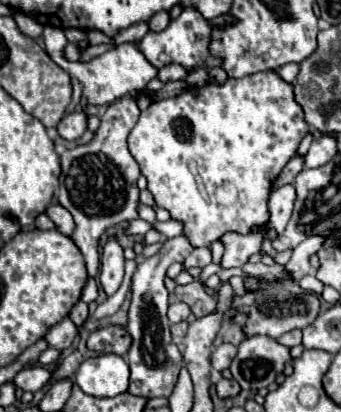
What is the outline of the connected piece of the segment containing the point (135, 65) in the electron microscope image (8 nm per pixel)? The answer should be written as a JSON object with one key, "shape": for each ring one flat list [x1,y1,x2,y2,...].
{"shape":[[44,26,44,46,48,56,60,66,64,68,72,78,76,78,82,88,84,88,84,98,90,104,112,104,114,100,126,96,126,94,138,94,140,90,146,88,146,84,156,78,156,68,144,58,144,54,136,48,136,44,118,44,110,50,106,50,104,54,88,60,88,62,70,62,64,56,64,48,68,44,64,32,58,26]]}

